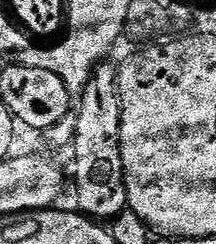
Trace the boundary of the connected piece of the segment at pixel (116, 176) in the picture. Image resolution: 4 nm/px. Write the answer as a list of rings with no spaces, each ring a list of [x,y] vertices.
[[[100,61],[91,72],[91,79],[81,92],[83,101],[78,102],[79,121],[74,124],[75,179],[79,185],[78,210],[96,221],[114,221],[123,211],[128,210],[127,170],[121,153],[121,101],[119,100],[119,73],[116,64]]]

